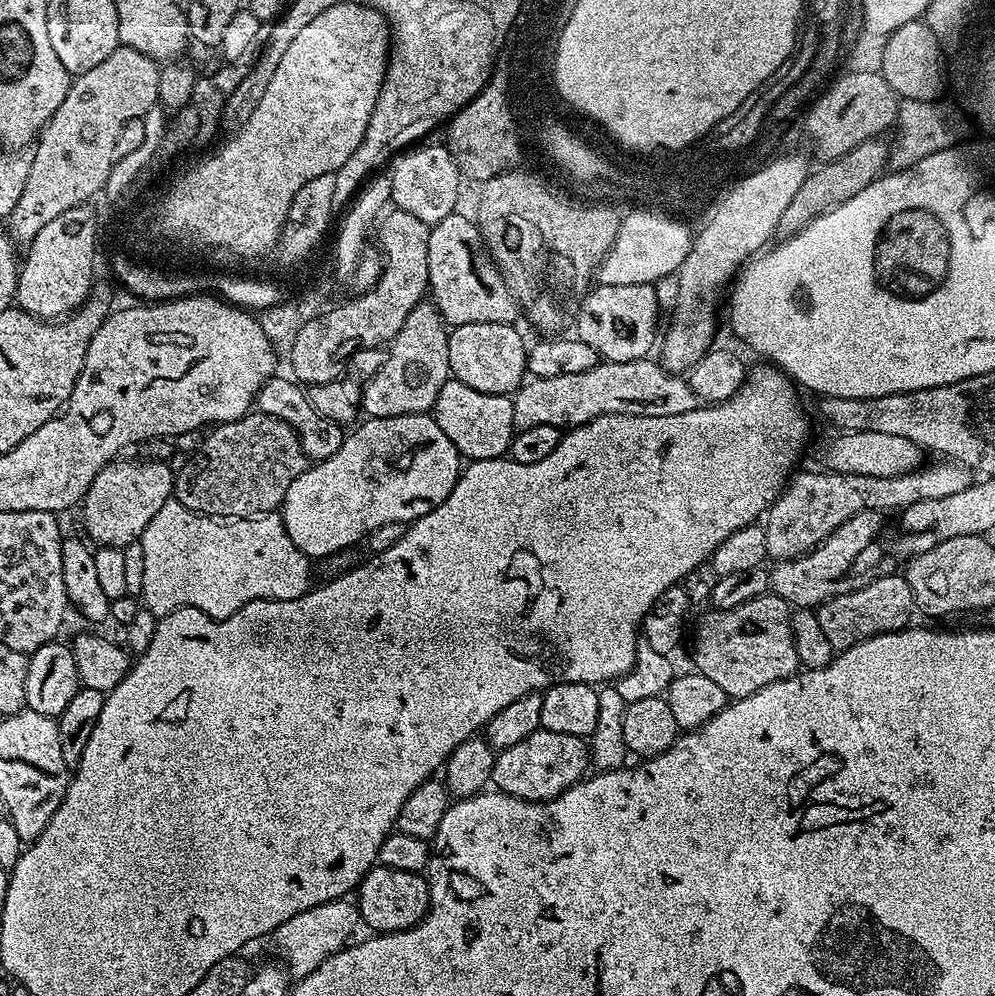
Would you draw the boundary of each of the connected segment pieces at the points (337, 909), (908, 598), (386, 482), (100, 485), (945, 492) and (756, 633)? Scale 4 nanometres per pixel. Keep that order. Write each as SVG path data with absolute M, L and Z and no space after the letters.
M345 898L322 902L310 910L302 910L302 914L294 914L290 922L282 922L282 926L276 928L274 941L280 947L285 960L283 963L293 977L309 976L326 958L349 943L348 935L355 930L356 924L361 923L359 907L350 901L351 899Z
M881 574L874 582L858 590L850 590L850 594L838 594L838 598L830 598L815 609L815 614L830 646L837 653L842 653L868 636L909 627L911 620L908 619L914 616L915 606L914 594L910 594L910 586L904 581L903 575Z
M419 412L363 422L345 435L335 454L315 461L286 490L282 505L286 534L304 556L327 558L343 553L386 522L407 525L430 514L454 490L462 457L431 415Z
M117 458L95 475L82 501L82 520L89 536L101 547L124 549L137 543L146 526L175 491L175 473L165 461Z
M955 462L945 465L945 468L936 464L929 468L924 466L894 478L870 478L827 470L793 475L762 520L767 555L776 562L793 560L817 548L850 518L867 513L867 508L903 510L926 498L946 498L950 494L958 494L974 483L973 473L964 465Z
M773 592L755 596L732 609L711 609L696 630L695 669L717 683L732 700L795 675L800 665L791 632L791 613L791 605Z

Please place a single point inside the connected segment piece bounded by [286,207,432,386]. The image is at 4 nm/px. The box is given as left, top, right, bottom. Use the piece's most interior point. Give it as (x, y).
(319, 353)

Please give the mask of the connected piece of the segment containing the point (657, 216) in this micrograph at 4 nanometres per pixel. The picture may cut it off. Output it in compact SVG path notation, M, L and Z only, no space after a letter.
M642 206L637 212L625 215L620 221L620 229L612 249L604 255L604 260L596 270L595 279L600 284L610 286L634 286L635 284L655 285L656 280L664 280L668 275L679 273L686 254L690 254L694 239L693 229L688 229L680 220L667 216L667 211L654 210Z

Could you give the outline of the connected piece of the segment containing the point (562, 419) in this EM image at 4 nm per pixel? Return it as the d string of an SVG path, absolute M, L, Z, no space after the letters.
M652 358L634 362L601 362L590 370L582 370L582 374L532 378L521 384L512 396L517 430L530 426L571 430L610 414L666 418L666 414L686 414L701 404L683 375L667 372L663 364Z

